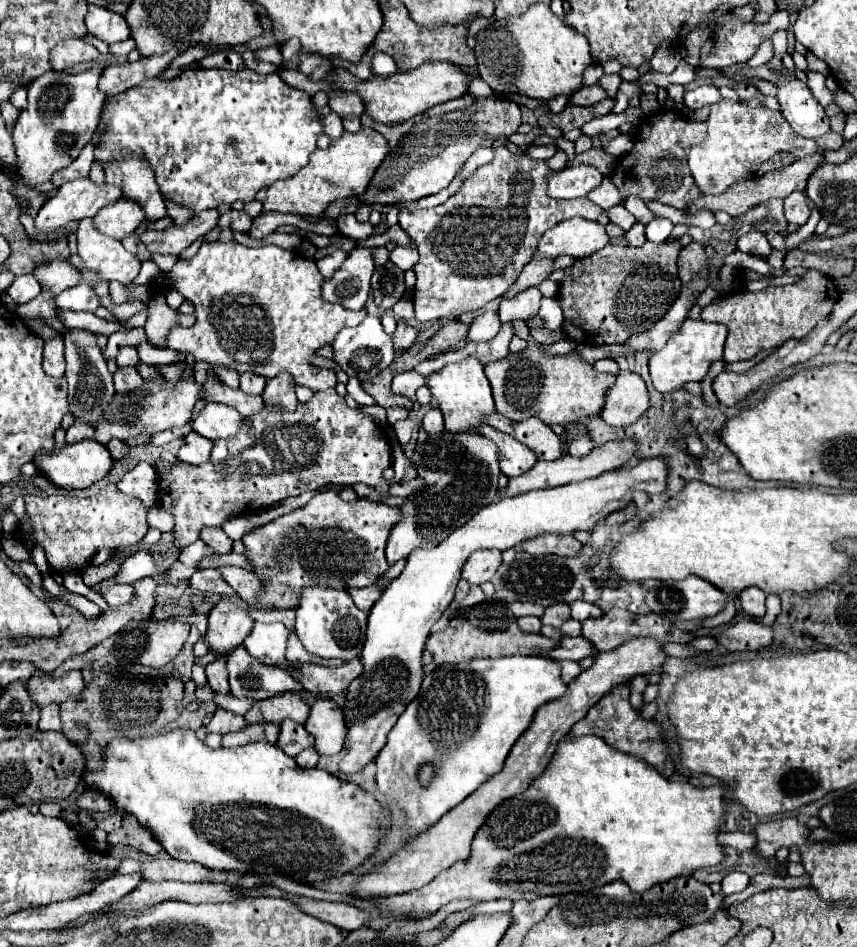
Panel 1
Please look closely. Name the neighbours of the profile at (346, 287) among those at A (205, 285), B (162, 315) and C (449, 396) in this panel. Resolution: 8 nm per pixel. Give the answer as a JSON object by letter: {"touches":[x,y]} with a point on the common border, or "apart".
{"A":{"touches":[336,302]},"B":"apart","C":"apart"}

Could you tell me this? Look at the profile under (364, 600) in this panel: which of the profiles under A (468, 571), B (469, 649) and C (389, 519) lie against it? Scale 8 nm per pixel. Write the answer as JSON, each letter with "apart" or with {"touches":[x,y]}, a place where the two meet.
{"A":"apart","B":"apart","C":{"touches":[365,586]}}

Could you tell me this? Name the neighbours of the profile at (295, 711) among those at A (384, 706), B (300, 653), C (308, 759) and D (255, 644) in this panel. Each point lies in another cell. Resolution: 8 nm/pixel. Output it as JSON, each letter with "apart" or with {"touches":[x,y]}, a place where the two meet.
{"A":"apart","B":"apart","C":"apart","D":"apart"}

